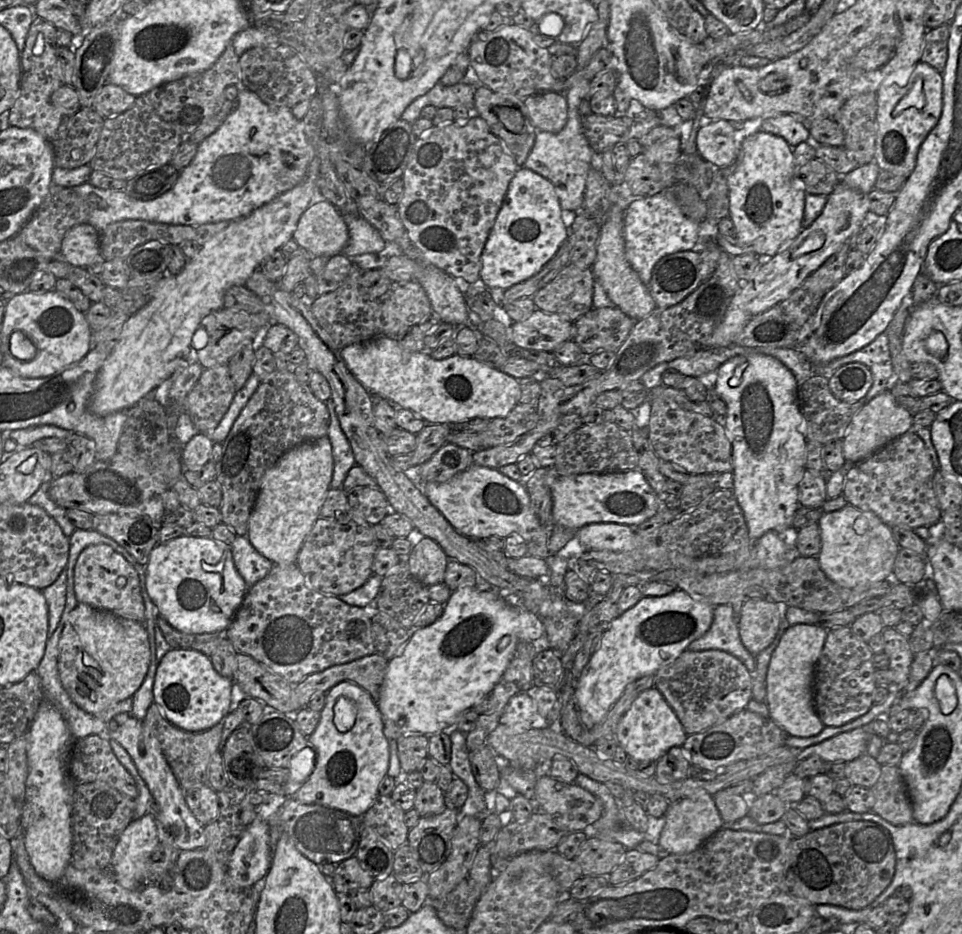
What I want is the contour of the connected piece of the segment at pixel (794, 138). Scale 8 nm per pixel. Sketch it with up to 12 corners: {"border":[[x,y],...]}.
{"border":[[791,114],[763,120],[762,130],[795,147],[810,138],[802,120]]}

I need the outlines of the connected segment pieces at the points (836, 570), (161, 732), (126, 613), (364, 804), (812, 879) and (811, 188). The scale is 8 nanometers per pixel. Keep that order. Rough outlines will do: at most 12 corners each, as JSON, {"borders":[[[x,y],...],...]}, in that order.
{"borders":[[[822,514],[817,559],[851,589],[892,580],[900,547],[877,515]],[[153,702],[143,722],[184,791],[208,784],[223,721],[188,732]],[[109,545],[74,566],[78,602],[144,623],[139,574]],[[349,681],[326,693],[316,751],[285,797],[362,818],[387,775],[377,703]],[[870,821],[791,839],[780,892],[860,910],[888,887],[892,837]],[[817,157],[799,167],[806,193],[829,196],[840,176]]]}

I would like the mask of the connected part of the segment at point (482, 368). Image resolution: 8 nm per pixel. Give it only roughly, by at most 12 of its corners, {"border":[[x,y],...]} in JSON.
{"border":[[384,335],[340,353],[371,395],[431,424],[505,417],[519,380]]}

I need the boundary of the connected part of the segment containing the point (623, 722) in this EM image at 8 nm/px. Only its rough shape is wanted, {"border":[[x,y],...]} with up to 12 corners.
{"border":[[656,687],[617,724],[617,746],[638,762],[687,738]]}

